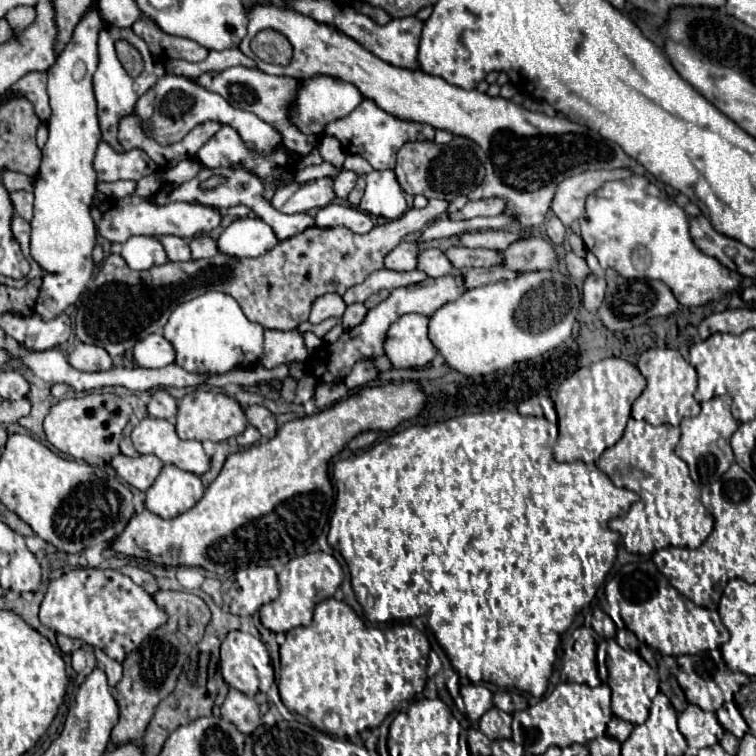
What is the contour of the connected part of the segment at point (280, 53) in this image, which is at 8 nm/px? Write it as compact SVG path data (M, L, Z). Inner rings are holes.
M261 31L257 37L251 41L251 51L265 63L277 63L277 65L287 65L293 57L293 47L289 41L277 33L277 31Z

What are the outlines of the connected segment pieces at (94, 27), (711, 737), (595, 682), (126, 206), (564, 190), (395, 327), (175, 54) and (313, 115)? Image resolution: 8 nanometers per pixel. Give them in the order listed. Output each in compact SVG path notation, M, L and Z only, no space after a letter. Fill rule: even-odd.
M91 5L85 21L77 25L77 33L73 33L73 39L57 57L57 63L47 71L47 93L53 115L47 121L49 139L35 177L35 215L31 219L31 257L45 271L35 311L45 319L57 317L57 313L63 313L75 303L93 275L91 251L97 231L89 211L97 183L93 157L101 141L101 131L91 79L97 69L97 33L101 27L99 9Z
M689 705L679 715L679 731L687 739L689 747L695 747L695 749L703 749L719 743L725 733L715 713L703 711L697 705Z
M587 627L577 628L564 648L562 670L567 680L597 687L601 683L597 669L597 642Z
M127 195L123 197L123 209L109 205L107 201L103 205L103 217L97 223L99 233L111 241L111 243L125 243L133 235L149 235L149 237L161 237L161 235L177 235L183 239L191 239L195 235L209 233L221 225L221 213L213 207L205 207L199 203L167 203L167 205L153 205L147 199Z
M613 169L613 171L585 171L567 177L557 185L551 211L569 227L571 221L577 221L577 217L581 217L581 209L585 207L585 197L593 193L597 185L603 185L613 177L629 177L629 173L631 171L625 169Z
M409 313L395 321L387 333L385 353L395 369L425 367L437 355L429 339L429 317Z
M145 17L137 19L131 25L131 29L137 37L141 37L147 43L149 51L155 57L163 59L163 61L167 61L167 59L185 59L185 61L195 63L195 61L203 61L209 53L205 47L201 47L199 43L195 43L191 39L173 37L173 35L163 33L155 23L151 23Z
M335 77L307 79L297 89L297 127L303 133L313 133L319 137L329 121L335 121L337 117L345 117L345 113L351 113L363 99L365 97L353 83Z

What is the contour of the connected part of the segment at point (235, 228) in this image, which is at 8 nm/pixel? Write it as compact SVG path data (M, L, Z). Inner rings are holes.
M259 217L235 219L217 237L219 253L231 257L259 257L277 245L277 237Z

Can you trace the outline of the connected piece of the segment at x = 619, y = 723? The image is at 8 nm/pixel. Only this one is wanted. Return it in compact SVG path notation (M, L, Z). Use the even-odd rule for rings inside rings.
M611 717L611 721L607 723L607 733L611 737L615 737L619 743L623 743L631 735L631 729L633 729L633 725L619 719L619 717Z

